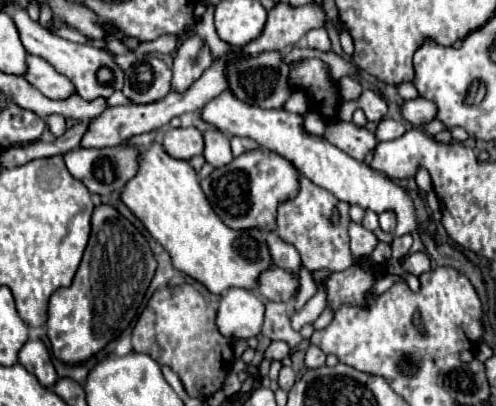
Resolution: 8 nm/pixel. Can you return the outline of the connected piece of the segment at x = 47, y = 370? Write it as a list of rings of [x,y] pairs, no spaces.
[[[26,341],[18,353],[18,361],[30,373],[34,373],[44,387],[48,389],[54,387],[52,383],[56,383],[56,371],[54,371],[48,347],[42,341]]]

